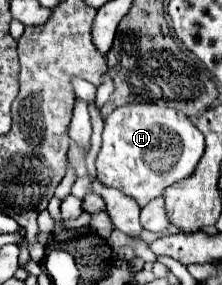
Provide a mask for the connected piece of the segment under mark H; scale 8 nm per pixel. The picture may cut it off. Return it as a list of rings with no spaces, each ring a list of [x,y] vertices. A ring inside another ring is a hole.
[[[132,103],[114,109],[104,121],[96,171],[104,185],[120,189],[144,207],[154,197],[160,197],[168,185],[192,175],[202,153],[204,137],[184,113],[152,103]]]

